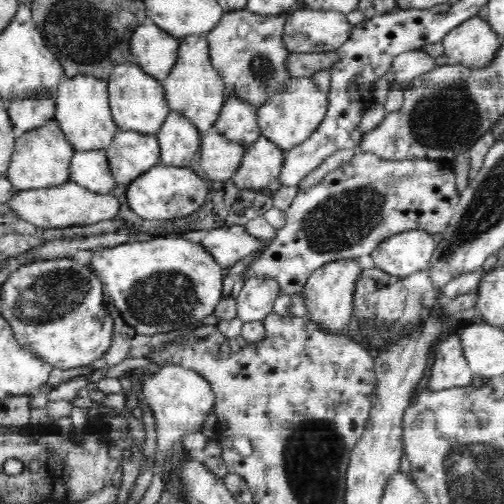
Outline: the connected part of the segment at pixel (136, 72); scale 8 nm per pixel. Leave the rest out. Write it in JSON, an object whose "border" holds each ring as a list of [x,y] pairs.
{"border":[[[124,62],[113,68],[107,83],[111,115],[119,130],[152,134],[158,132],[171,110],[165,97],[165,88],[154,76],[144,72],[134,62]]]}

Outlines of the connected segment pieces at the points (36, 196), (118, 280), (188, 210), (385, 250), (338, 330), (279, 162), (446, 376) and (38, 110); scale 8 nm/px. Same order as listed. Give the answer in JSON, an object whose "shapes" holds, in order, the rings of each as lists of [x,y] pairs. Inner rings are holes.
{"shapes":[[[[71,181],[56,187],[20,191],[8,200],[7,206],[15,210],[15,214],[22,220],[42,229],[96,224],[100,220],[116,217],[120,209],[120,204],[112,193],[92,193],[92,190]]],[[[166,236],[154,238],[150,242],[132,242],[111,248],[94,250],[89,266],[99,276],[106,289],[109,305],[115,307],[124,322],[128,323],[137,334],[162,334],[182,326],[189,326],[211,316],[222,298],[222,284],[226,271],[216,262],[202,244],[195,240]]],[[[157,165],[138,176],[126,192],[130,211],[144,220],[174,220],[197,212],[205,204],[208,186],[190,167]]],[[[420,230],[390,236],[371,252],[374,266],[400,278],[426,271],[436,249],[434,238]]],[[[338,259],[312,271],[303,294],[308,318],[320,326],[320,330],[328,331],[332,335],[348,335],[352,320],[352,292],[356,290],[356,280],[362,270],[355,259]]],[[[260,135],[254,144],[249,145],[245,149],[242,163],[231,180],[234,181],[234,185],[241,190],[265,191],[271,181],[279,178],[284,161],[283,149],[271,140],[268,140],[265,136]]],[[[459,332],[452,333],[452,336],[441,340],[434,348],[434,352],[436,356],[428,384],[432,391],[463,387],[472,383],[472,378],[476,374],[468,366],[468,361],[464,357]]],[[[53,94],[18,99],[8,104],[6,109],[13,128],[16,128],[16,138],[20,138],[28,130],[40,128],[55,118],[55,99]]]]}

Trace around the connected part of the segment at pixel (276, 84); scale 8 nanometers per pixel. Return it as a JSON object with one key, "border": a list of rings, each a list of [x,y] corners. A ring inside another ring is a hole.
{"border":[[[248,9],[225,13],[210,32],[208,39],[211,65],[220,73],[225,84],[225,96],[246,100],[260,108],[270,96],[276,96],[280,88],[293,78],[284,62],[290,56],[284,46],[281,33],[287,14],[257,15]]]}

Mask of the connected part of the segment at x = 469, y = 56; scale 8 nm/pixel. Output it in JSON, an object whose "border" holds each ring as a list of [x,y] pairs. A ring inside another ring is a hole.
{"border":[[[476,16],[450,30],[441,42],[451,61],[468,68],[482,68],[495,59],[503,37],[486,20]]]}

